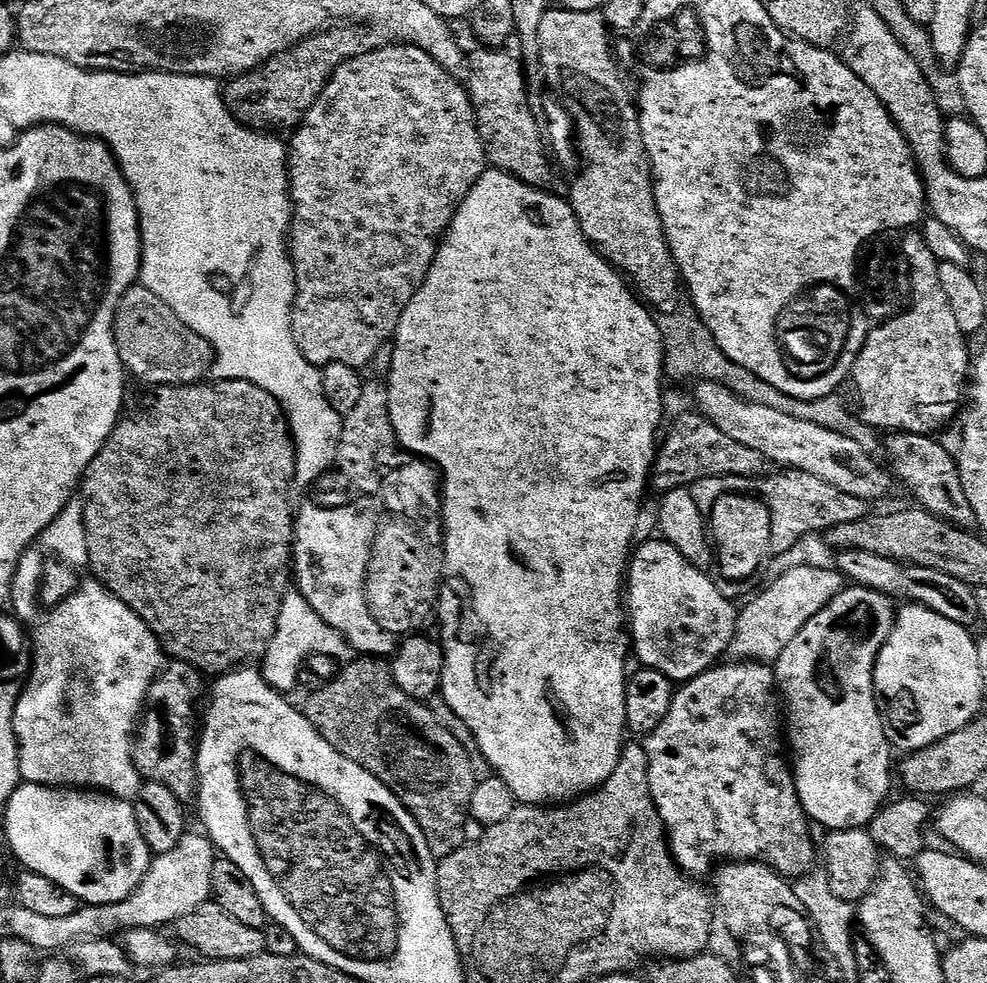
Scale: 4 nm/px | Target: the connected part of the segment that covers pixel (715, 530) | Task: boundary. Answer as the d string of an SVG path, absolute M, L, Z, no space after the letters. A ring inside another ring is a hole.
M725 493L710 507L708 521L709 535L716 549L716 570L719 570L724 579L734 582L746 580L752 577L759 567L763 567L770 546L770 527L773 526L769 508L763 502L747 493Z

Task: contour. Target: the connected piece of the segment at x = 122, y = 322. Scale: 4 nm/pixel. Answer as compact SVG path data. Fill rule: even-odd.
M133 286L122 299L114 318L114 338L125 369L151 386L175 386L203 381L214 359L212 348L194 330L190 330L158 298L142 286Z

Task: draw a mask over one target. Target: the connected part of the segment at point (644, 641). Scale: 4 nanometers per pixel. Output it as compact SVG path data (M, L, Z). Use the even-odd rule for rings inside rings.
M655 538L656 540L648 540L644 545L637 547L630 556L630 567L626 572L626 616L630 621L630 644L634 649L634 656L640 659L639 663L646 668L653 668L662 674L666 674L666 678L670 678L673 682L687 682L693 680L698 674L708 671L721 659L723 652L727 653L732 647L732 639L736 633L736 618L738 615L737 605L732 605L730 601L724 597L724 592L708 577L709 573L702 568L695 568L690 562L686 562L686 558L682 558L682 554L678 554L678 550L674 550L674 546L670 546L668 541L663 538Z

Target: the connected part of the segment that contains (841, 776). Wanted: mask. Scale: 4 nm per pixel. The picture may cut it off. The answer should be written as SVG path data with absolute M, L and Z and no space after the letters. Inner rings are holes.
M845 587L802 626L798 638L774 662L778 692L786 705L786 740L794 757L798 798L809 821L816 826L821 824L828 832L867 829L889 799L892 776L894 780L894 749L888 743L876 705L874 670L878 654L896 623L897 611L893 597L873 588Z

